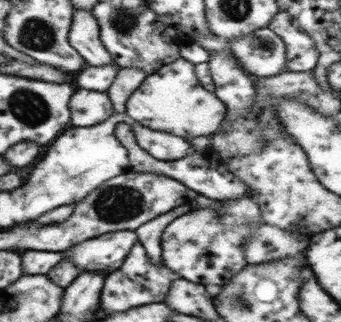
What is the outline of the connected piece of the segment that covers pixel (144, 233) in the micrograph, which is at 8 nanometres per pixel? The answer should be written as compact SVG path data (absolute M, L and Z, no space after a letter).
M183 205L183 207L177 207L173 211L169 211L164 215L155 217L155 219L148 223L143 223L141 227L137 227L135 234L139 237L139 242L142 247L146 250L148 255L148 261L158 265L162 263L162 251L161 250L161 239L165 227L169 226L175 219L179 218L179 215L185 215L189 213L189 205Z

